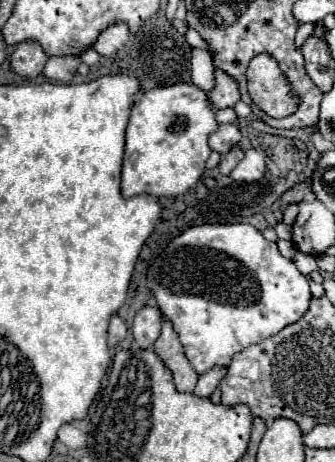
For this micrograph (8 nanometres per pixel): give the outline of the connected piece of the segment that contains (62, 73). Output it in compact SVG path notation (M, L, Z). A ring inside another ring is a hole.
M51 56L43 74L55 82L69 82L75 76L79 64L79 56Z

